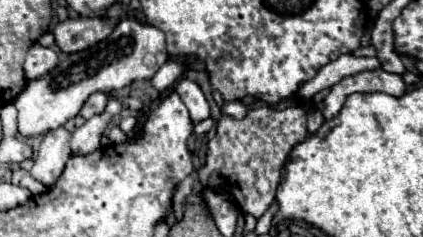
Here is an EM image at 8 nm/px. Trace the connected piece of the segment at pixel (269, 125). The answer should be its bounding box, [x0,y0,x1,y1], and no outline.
[198,105,308,219]

